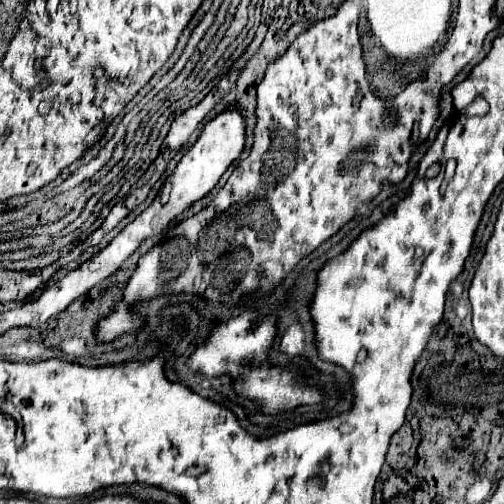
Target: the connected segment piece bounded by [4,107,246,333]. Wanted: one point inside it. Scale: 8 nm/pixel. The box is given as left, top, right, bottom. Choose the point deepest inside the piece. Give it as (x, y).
(222, 140)

